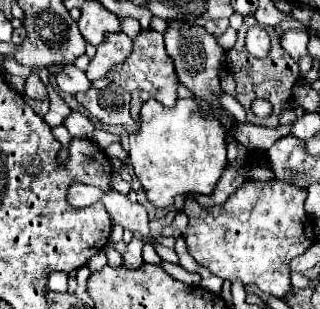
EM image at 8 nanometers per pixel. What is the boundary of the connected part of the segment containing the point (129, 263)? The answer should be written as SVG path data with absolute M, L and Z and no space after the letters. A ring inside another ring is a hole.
M133 238L127 244L127 252L123 252L123 266L125 268L139 268L143 264L141 248L143 248L143 240L137 240L137 238Z

